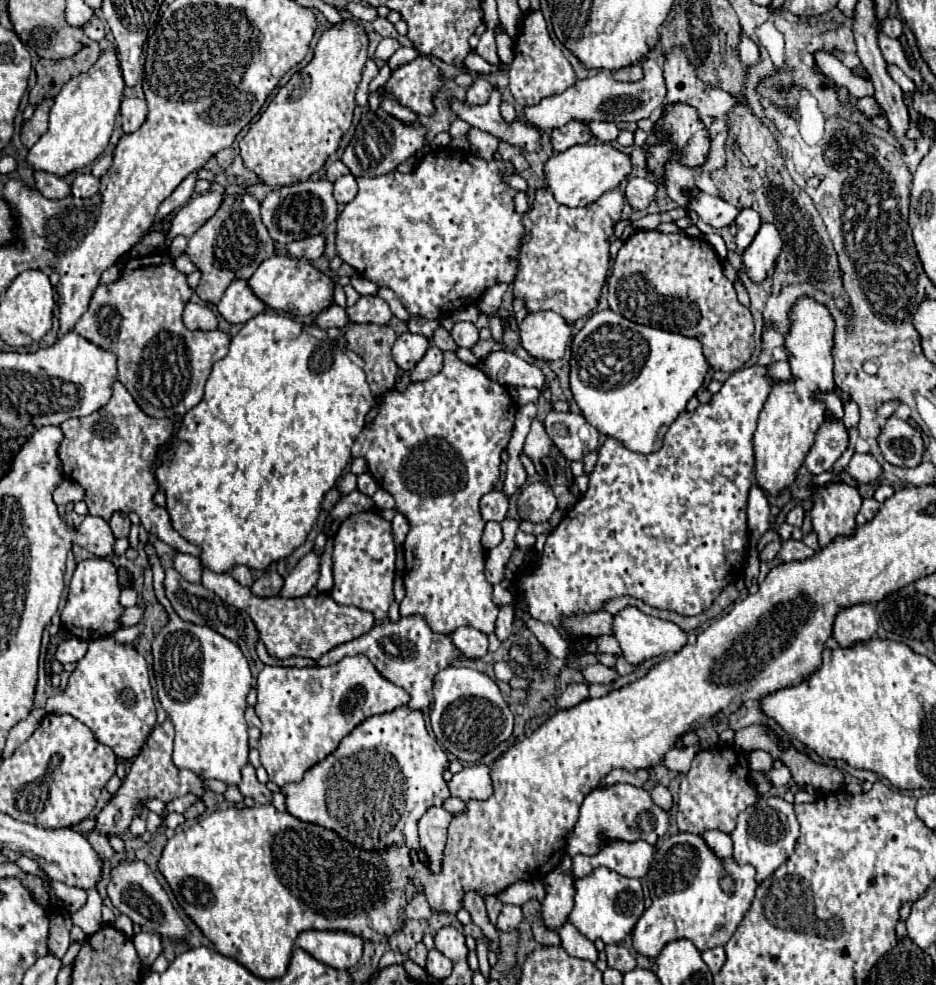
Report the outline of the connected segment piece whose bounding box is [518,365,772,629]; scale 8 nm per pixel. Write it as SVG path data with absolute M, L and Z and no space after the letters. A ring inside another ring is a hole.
M752 365L752 367L732 373L728 377L728 381L722 385L720 393L714 395L708 405L698 405L696 411L692 411L692 413L684 411L678 415L678 419L670 425L670 429L664 437L662 449L656 453L648 453L648 455L636 453L636 451L630 451L622 441L608 437L598 451L598 461L594 465L594 471L590 473L588 491L566 513L566 517L560 521L560 525L548 535L546 545L544 545L544 553L538 559L538 563L534 567L530 567L524 575L520 575L518 587L522 591L522 599L528 603L530 615L540 619L542 623L550 623L556 629L560 629L560 613L574 615L574 613L598 611L604 601L620 597L620 595L630 595L630 597L642 599L646 605L650 605L654 609L668 609L668 611L676 611L680 615L698 615L698 613L706 611L712 605L712 601L722 593L720 585L726 585L728 579L732 577L732 573L736 569L736 565L732 561L744 553L744 549L748 547L748 541L750 541L748 525L746 525L746 497L748 497L748 489L752 485L752 471L754 471L752 437L754 437L754 429L758 423L758 415L762 411L762 405L770 393L770 385L772 385L772 381L766 377L766 367Z

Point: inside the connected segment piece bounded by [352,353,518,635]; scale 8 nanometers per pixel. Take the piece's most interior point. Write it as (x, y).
(435, 447)

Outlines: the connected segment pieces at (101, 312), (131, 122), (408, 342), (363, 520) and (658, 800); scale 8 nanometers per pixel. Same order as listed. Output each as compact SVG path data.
M162 255L138 257L138 259L132 259L132 261L126 263L126 267L124 267L124 271L122 271L122 277L120 277L116 283L112 283L112 285L100 285L100 287L94 291L88 311L86 311L86 313L80 317L80 321L74 325L74 331L76 331L78 335L82 335L82 337L88 339L90 343L98 345L100 349L110 351L110 353L116 355L116 359L118 359L118 375L116 375L118 381L128 389L128 393L134 397L136 405L138 405L148 417L160 419L160 417L176 417L176 415L182 417L182 415L186 415L194 405L198 405L198 403L202 401L204 383L206 383L206 379L208 379L208 375L210 375L210 369L212 369L214 361L222 359L222 357L228 353L228 343L230 343L230 339L228 339L228 335L222 333L220 329L214 329L214 331L190 331L190 329L184 327L184 323L182 323L182 309L184 309L186 299L190 299L190 295L192 295L192 289L190 289L188 283L186 283L186 275L182 275L182 273L178 273L178 271L174 269L172 259L164 259Z
M138 97L124 99L120 115L122 115L124 133L134 133L146 119L146 101L138 99Z
M408 331L396 339L392 355L402 371L412 371L414 365L424 357L428 347L430 347L430 341L426 337Z
M374 509L350 515L334 537L332 563L334 589L330 591L330 597L340 605L354 605L374 613L374 617L388 619L388 609L394 603L392 581L396 569L396 543L392 535L392 523Z
M656 785L654 791L652 791L652 799L658 807L662 807L664 811L670 811L672 807L672 795L668 793L668 789L664 785Z

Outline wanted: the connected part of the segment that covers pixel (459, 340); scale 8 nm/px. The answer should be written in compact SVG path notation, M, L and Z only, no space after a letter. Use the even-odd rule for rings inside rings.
M456 323L450 331L452 339L456 341L458 347L468 347L472 349L476 343L478 343L478 329L474 323Z

